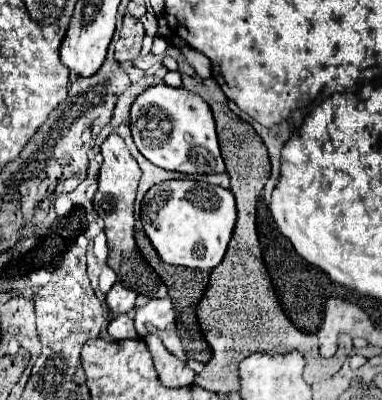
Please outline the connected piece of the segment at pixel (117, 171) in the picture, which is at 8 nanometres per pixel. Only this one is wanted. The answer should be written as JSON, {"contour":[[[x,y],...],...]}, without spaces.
{"contour":[[[111,134],[101,144],[101,154],[103,154],[103,164],[101,164],[99,186],[97,186],[97,192],[93,198],[93,206],[95,206],[95,212],[105,222],[107,248],[109,248],[107,264],[117,274],[117,280],[123,282],[123,286],[127,286],[147,298],[163,298],[163,296],[167,296],[167,288],[161,282],[161,278],[155,274],[155,270],[145,262],[145,258],[137,250],[135,238],[133,238],[133,230],[135,230],[133,202],[135,202],[135,190],[137,190],[137,184],[141,178],[139,164],[129,154],[125,142],[117,134]]]}

